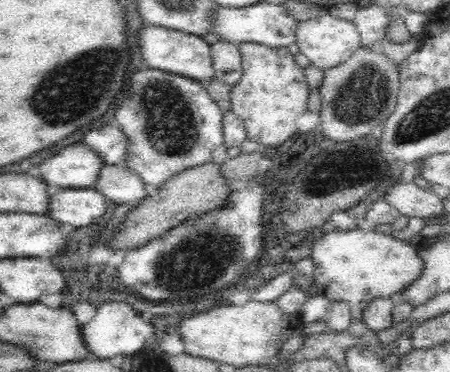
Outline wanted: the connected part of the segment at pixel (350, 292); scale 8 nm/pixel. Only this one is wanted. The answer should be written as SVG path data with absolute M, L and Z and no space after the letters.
M360 225L349 230L332 229L313 243L309 253L314 263L313 285L330 302L343 301L351 308L353 320L362 319L363 307L375 297L395 298L423 271L416 246L394 236Z

